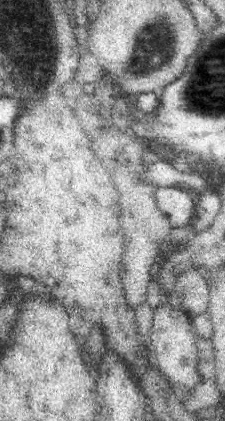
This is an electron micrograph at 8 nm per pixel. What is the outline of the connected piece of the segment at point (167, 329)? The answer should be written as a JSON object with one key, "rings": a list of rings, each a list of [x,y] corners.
{"rings":[[[162,302],[153,310],[151,326],[151,352],[159,372],[175,386],[181,396],[186,396],[197,386],[199,377],[195,371],[197,360],[197,333],[188,316],[176,303]]]}

